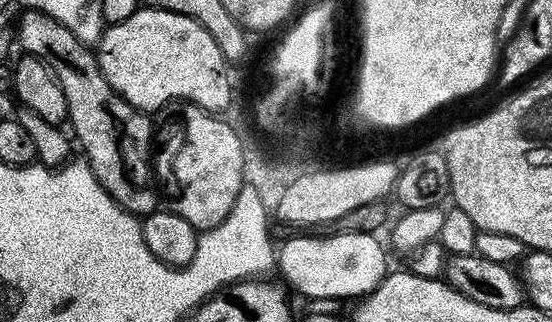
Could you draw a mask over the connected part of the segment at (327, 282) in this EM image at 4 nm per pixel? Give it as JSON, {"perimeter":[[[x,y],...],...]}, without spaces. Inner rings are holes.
{"perimeter":[[[339,233],[329,237],[294,235],[290,241],[280,242],[275,253],[275,265],[285,276],[286,286],[294,285],[302,298],[338,297],[360,299],[370,293],[385,277],[385,249],[371,233]]]}

